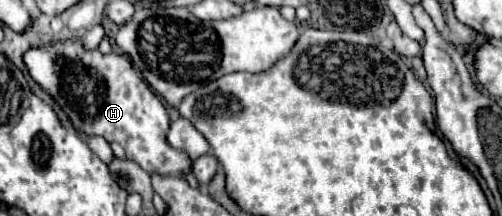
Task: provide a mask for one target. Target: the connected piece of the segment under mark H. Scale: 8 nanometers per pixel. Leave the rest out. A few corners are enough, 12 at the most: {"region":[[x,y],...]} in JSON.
{"region":[[81,37],[27,49],[31,79],[83,137],[185,179],[163,99],[125,53]]}

